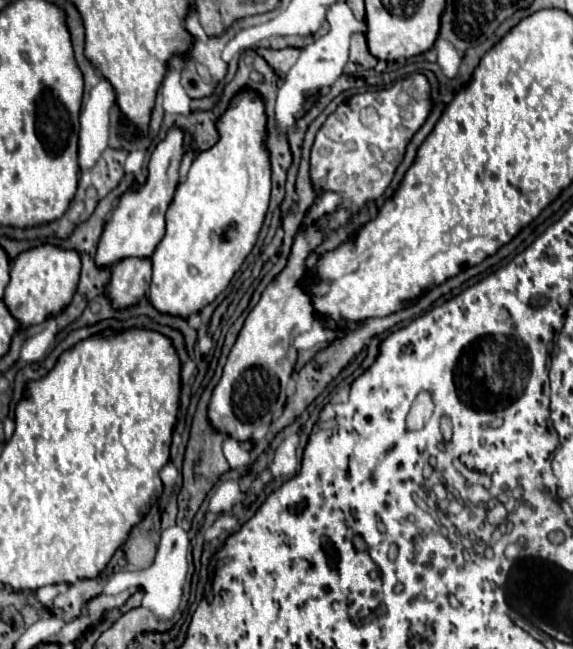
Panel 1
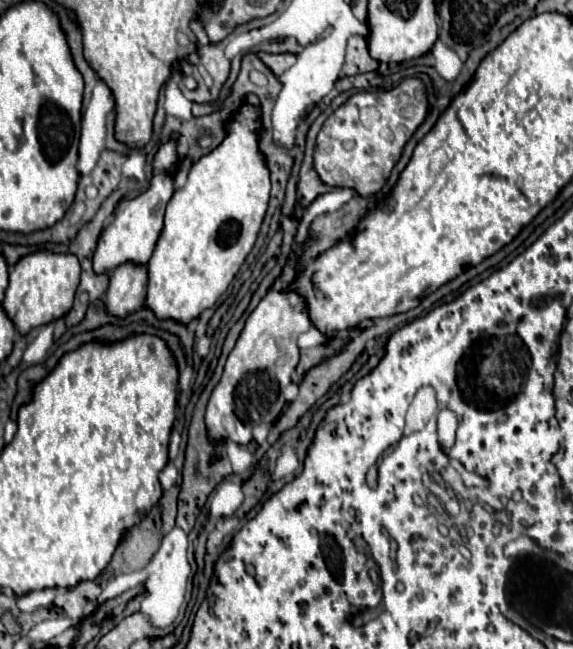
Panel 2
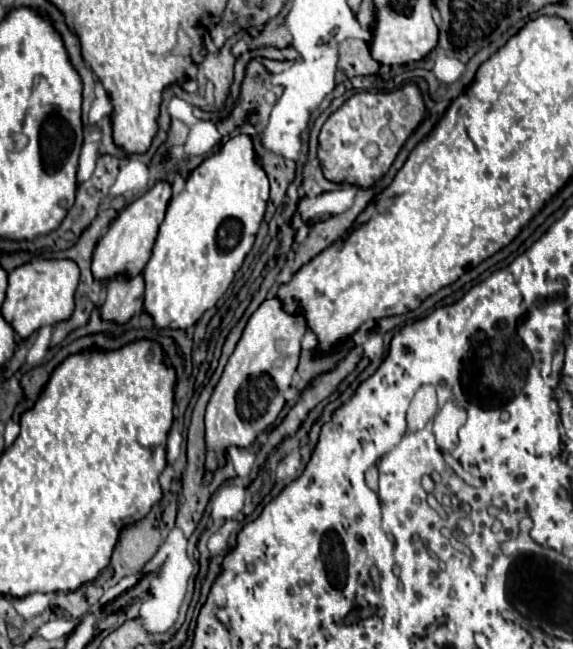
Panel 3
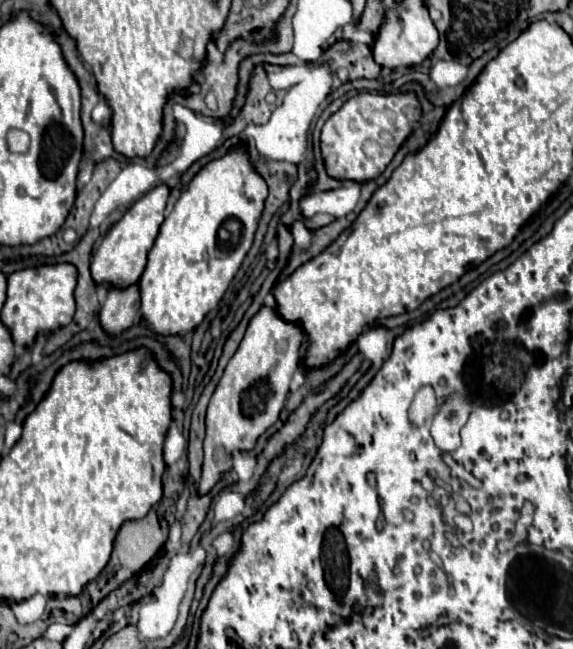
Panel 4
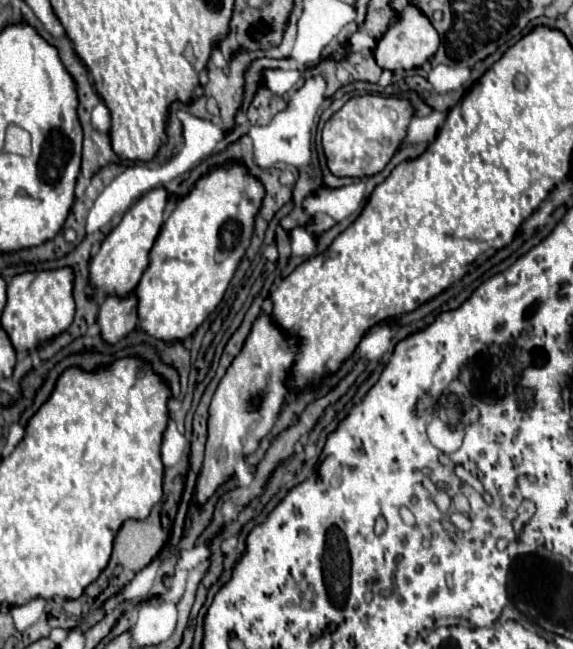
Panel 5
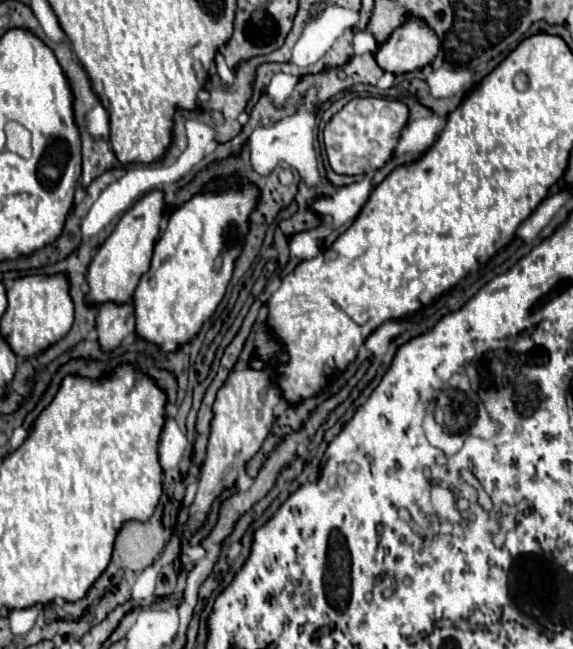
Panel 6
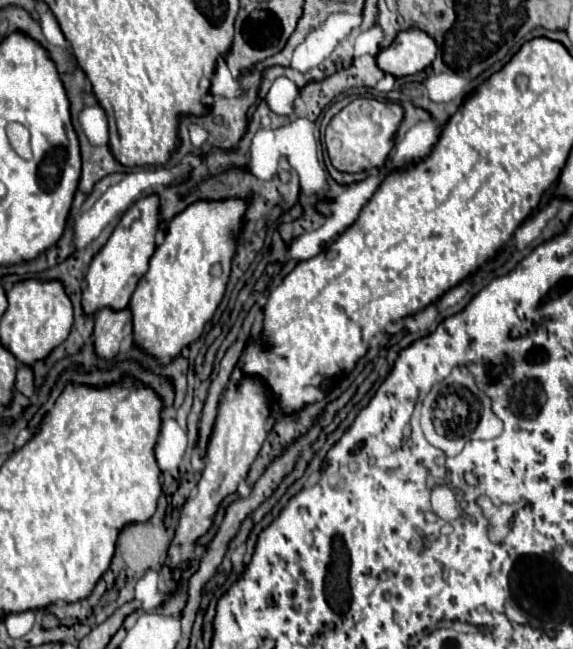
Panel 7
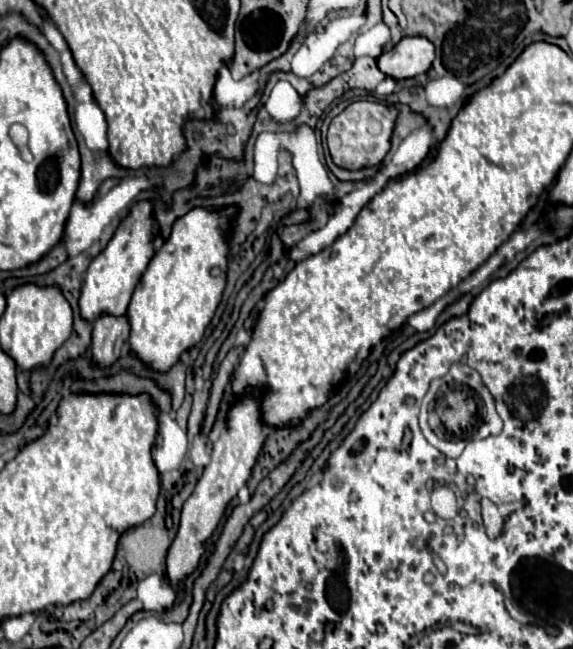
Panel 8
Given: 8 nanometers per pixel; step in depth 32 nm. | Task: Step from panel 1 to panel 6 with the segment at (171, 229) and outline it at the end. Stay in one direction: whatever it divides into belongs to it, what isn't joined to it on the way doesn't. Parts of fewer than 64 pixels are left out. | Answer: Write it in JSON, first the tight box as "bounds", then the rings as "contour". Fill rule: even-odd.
{"bounds":[132,180,258,354],"contour":[[[216,180],[208,184],[208,194],[194,196],[168,218],[166,230],[154,248],[150,270],[140,278],[138,288],[132,296],[138,338],[146,340],[148,344],[154,344],[162,354],[170,354],[180,350],[182,344],[198,336],[202,324],[214,314],[214,310],[224,298],[226,286],[234,270],[234,260],[240,256],[244,236],[248,234],[248,216],[256,204],[258,204],[256,186],[248,184],[244,188],[238,188],[236,182]],[[214,186],[218,186],[220,192],[214,192]]]}

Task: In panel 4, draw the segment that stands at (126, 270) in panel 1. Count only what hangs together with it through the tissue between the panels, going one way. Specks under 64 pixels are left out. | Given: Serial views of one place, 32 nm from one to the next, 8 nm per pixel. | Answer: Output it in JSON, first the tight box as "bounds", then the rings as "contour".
{"bounds":[98,286,140,336],"contour":[[[130,286],[126,290],[110,288],[108,296],[100,308],[98,320],[106,334],[120,336],[140,318],[140,292],[138,286]]]}

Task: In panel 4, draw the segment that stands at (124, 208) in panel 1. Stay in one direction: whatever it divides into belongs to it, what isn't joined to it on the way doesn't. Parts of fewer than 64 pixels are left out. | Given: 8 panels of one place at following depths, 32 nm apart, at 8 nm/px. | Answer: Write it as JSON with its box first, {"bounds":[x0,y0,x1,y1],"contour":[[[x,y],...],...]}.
{"bounds":[90,184,170,288],"contour":[[[160,184],[156,188],[152,188],[150,192],[146,192],[142,198],[138,198],[120,218],[120,222],[116,222],[110,232],[102,238],[96,254],[92,256],[92,264],[90,264],[90,274],[92,280],[100,286],[106,284],[108,288],[128,288],[132,284],[136,284],[146,268],[148,262],[148,252],[158,236],[160,224],[164,222],[164,208],[168,202],[170,190],[168,186]]]}

